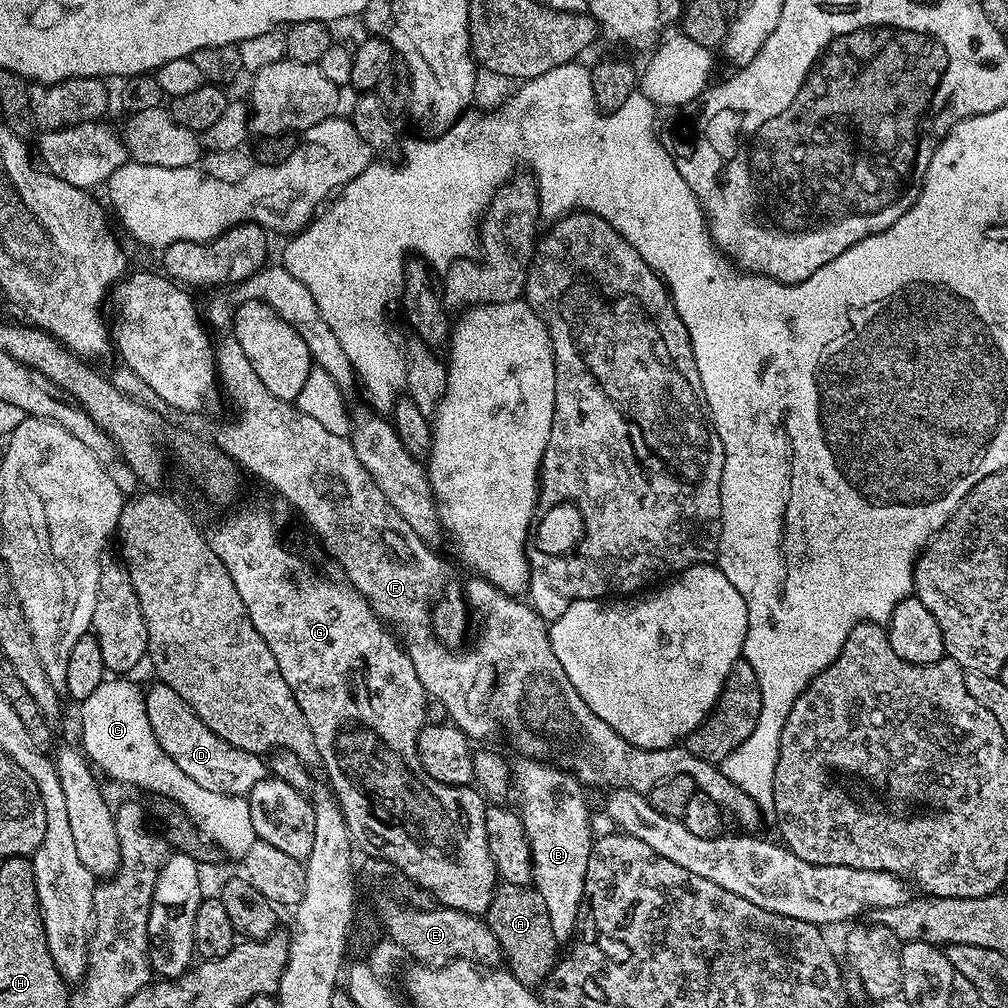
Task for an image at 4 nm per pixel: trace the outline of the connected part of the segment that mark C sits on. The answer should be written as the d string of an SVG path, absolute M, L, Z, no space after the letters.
M105 678L98 686L98 690L94 690L90 698L79 701L78 705L82 714L83 727L81 745L89 761L101 773L104 771L106 775L113 776L124 784L137 784L142 790L155 794L156 780L148 780L148 732L152 727L148 717L146 696L142 688L140 692L139 686L131 684L128 678Z

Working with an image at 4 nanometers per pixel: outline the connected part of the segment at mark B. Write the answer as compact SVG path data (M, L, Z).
M520 758L514 764L514 792L520 795L518 811L532 851L535 890L542 894L542 902L546 902L546 910L550 910L554 938L557 942L568 942L575 937L580 923L586 862L594 839L594 812L588 809L585 785L563 767L555 767L536 758Z

